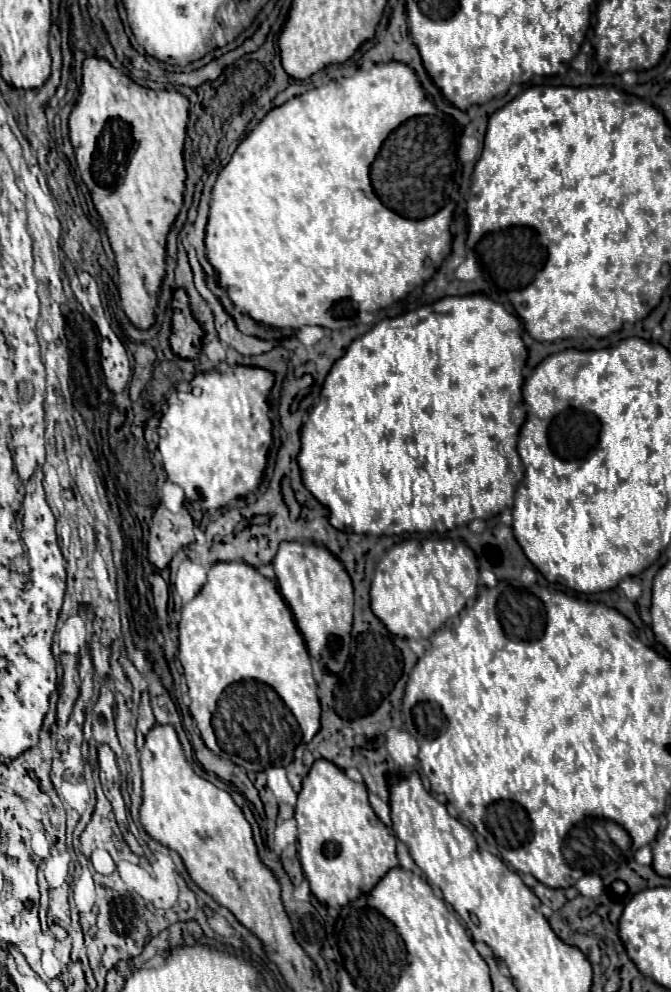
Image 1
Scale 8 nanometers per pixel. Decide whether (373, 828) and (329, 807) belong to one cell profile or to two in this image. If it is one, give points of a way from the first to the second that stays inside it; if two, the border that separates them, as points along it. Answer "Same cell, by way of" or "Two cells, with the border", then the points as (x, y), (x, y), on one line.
Same cell, by way of (365, 835)

